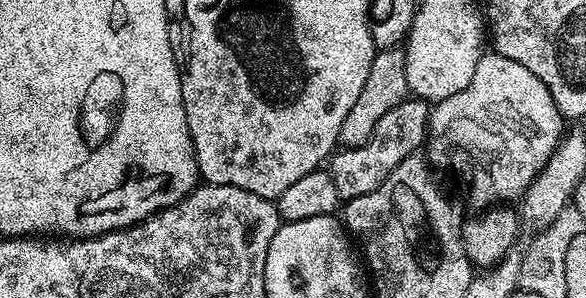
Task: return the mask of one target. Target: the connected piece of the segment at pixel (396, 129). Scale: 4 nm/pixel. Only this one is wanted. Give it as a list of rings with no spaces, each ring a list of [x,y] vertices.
[[[408,100],[397,104],[381,120],[377,120],[377,128],[373,128],[371,139],[360,146],[340,149],[332,153],[329,159],[329,173],[333,184],[337,184],[340,199],[365,196],[365,192],[373,192],[401,164],[401,160],[420,149],[419,145],[427,138],[429,106],[426,101]]]

